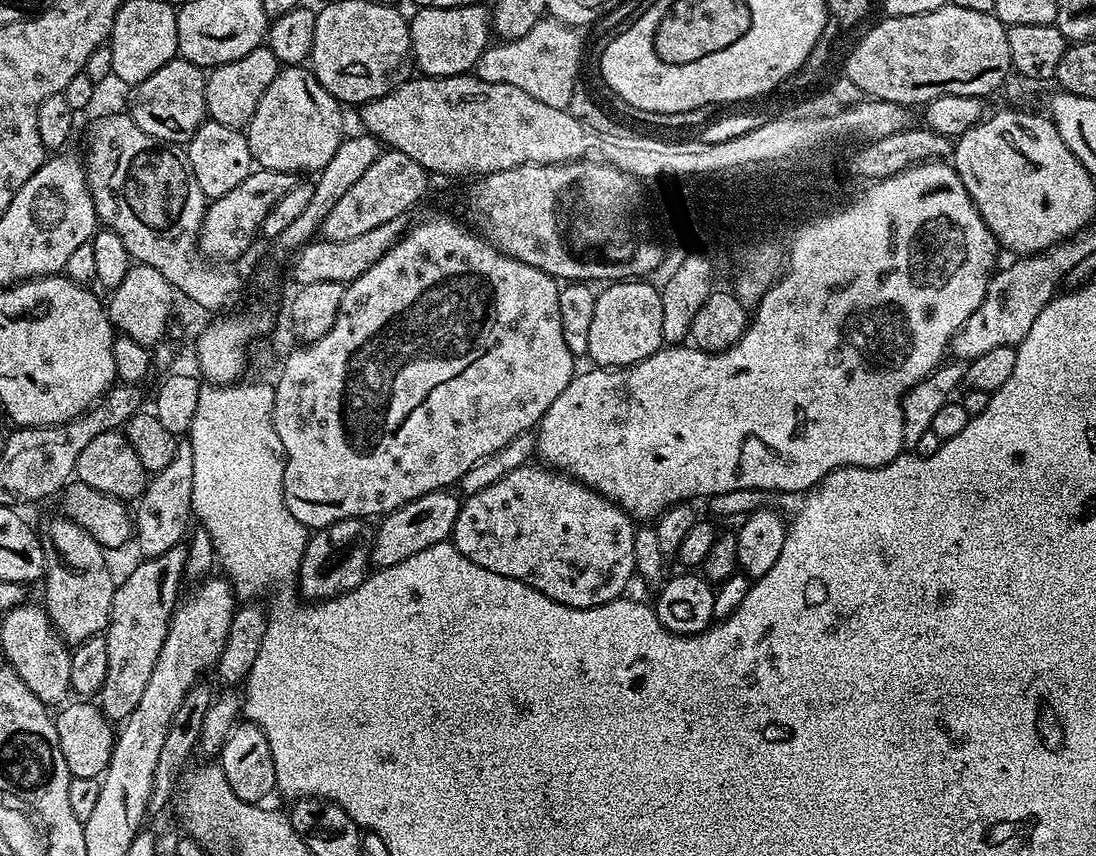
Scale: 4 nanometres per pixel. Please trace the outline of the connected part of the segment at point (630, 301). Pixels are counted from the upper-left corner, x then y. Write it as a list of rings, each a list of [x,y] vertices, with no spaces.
[[[640,278],[612,282],[596,297],[594,319],[590,321],[587,359],[601,368],[625,368],[650,358],[665,343],[662,334],[662,298],[657,285]]]

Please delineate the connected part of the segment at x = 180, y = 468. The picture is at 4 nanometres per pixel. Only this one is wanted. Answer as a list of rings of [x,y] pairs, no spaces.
[[[177,443],[170,466],[155,473],[144,485],[144,492],[134,504],[134,539],[144,558],[161,556],[185,539],[193,523],[192,491],[194,490],[194,454],[191,443]]]

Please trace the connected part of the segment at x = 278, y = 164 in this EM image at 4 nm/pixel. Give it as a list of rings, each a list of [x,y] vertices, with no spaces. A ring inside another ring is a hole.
[[[284,66],[279,74],[270,82],[266,94],[262,94],[262,102],[258,102],[258,110],[254,110],[254,118],[248,124],[246,135],[252,151],[252,159],[261,168],[282,170],[293,174],[300,172],[319,173],[334,158],[340,143],[346,138],[344,132],[344,116],[342,105],[325,90],[314,73],[304,66]]]

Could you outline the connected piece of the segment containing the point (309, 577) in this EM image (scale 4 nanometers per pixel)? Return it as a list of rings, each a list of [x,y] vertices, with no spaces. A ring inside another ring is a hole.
[[[360,518],[339,520],[309,535],[298,573],[298,592],[305,601],[332,600],[335,596],[357,588],[369,575],[374,532],[364,524],[367,523]]]

